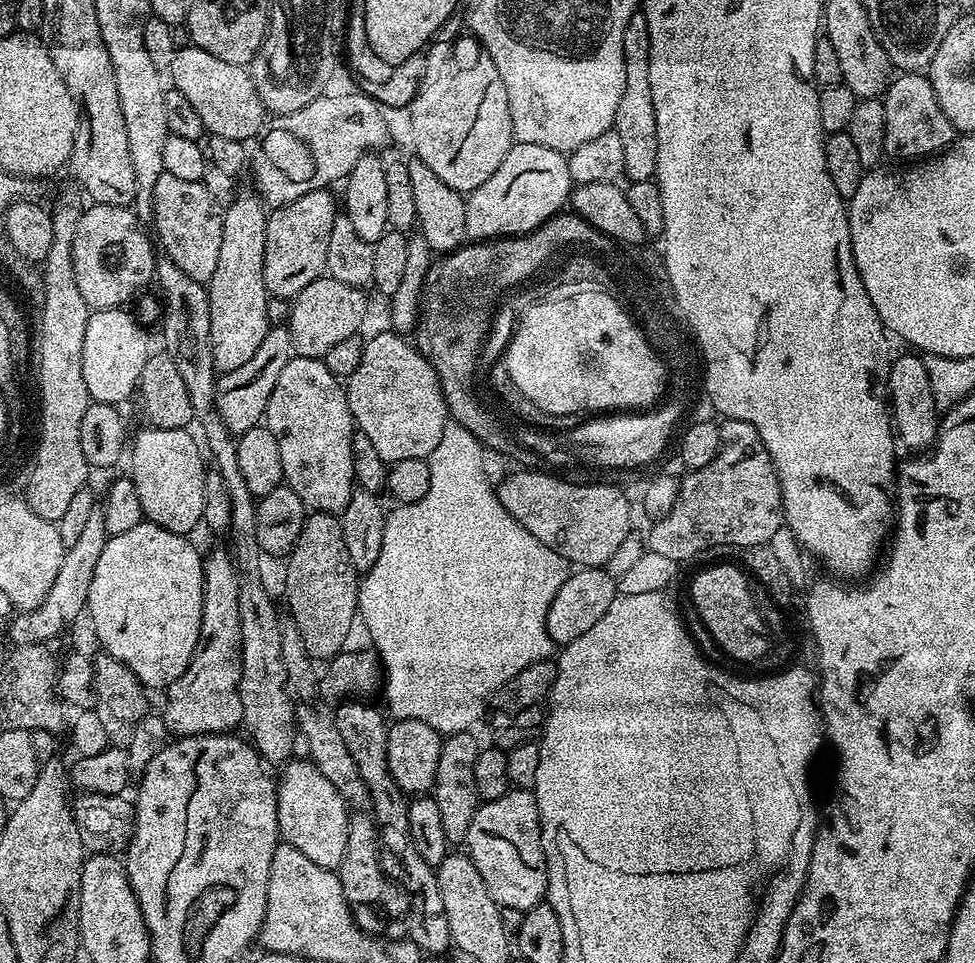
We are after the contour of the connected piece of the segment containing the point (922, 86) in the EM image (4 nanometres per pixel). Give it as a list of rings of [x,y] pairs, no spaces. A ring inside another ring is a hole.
[[[900,74],[889,83],[882,97],[886,114],[886,138],[884,151],[890,157],[901,156],[901,161],[912,162],[917,158],[928,158],[948,147],[957,139],[950,118],[942,114],[938,106],[938,94],[924,74]]]

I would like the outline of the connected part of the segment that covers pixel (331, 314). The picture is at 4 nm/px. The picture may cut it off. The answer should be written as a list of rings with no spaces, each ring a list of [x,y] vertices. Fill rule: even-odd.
[[[321,278],[310,282],[306,290],[291,297],[286,327],[292,339],[293,353],[322,358],[337,342],[357,335],[368,312],[368,300],[364,295],[361,289],[346,286],[346,282]]]

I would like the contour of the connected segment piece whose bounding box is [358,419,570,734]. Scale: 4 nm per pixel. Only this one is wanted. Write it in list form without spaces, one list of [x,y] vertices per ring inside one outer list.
[[[449,419],[447,426],[442,430],[442,442],[434,446],[431,456],[427,459],[430,466],[430,490],[426,490],[426,494],[418,498],[418,502],[401,504],[393,507],[393,512],[391,509],[387,513],[382,550],[378,550],[374,566],[370,566],[370,570],[363,573],[360,580],[358,620],[361,625],[364,623],[364,628],[372,639],[371,647],[375,649],[383,665],[382,695],[384,694],[384,700],[388,703],[387,715],[393,721],[424,722],[426,726],[441,734],[467,732],[473,727],[471,724],[476,724],[479,720],[481,723],[486,705],[499,688],[506,686],[510,678],[526,670],[526,666],[539,660],[547,660],[553,655],[554,645],[546,630],[546,614],[550,614],[550,602],[554,602],[554,594],[558,594],[570,571],[569,562],[562,558],[562,554],[550,550],[550,546],[542,546],[542,542],[538,542],[538,538],[534,538],[534,534],[530,534],[530,530],[526,530],[526,526],[522,526],[522,522],[515,520],[506,510],[506,506],[502,506],[497,489],[488,481],[488,472],[484,469],[484,455],[486,449],[480,440],[474,438],[474,434],[466,430],[466,426],[462,426],[457,420]]]

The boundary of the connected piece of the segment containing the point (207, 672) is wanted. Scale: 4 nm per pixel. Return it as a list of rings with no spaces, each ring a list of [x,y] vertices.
[[[216,548],[203,557],[204,589],[200,641],[190,666],[166,689],[162,717],[173,737],[201,736],[207,732],[235,733],[242,724],[240,671],[242,670],[242,622],[238,618],[240,574],[231,551]]]

